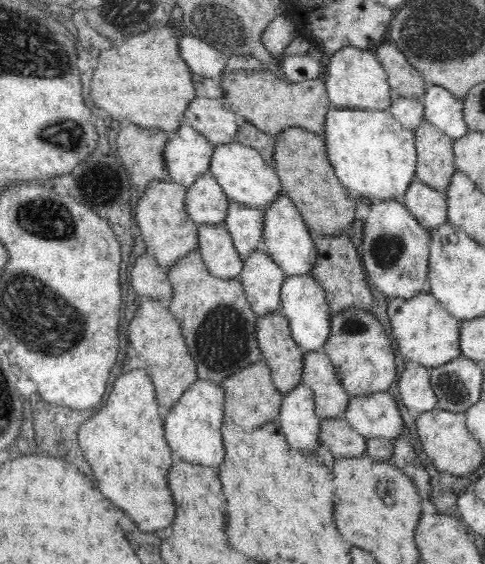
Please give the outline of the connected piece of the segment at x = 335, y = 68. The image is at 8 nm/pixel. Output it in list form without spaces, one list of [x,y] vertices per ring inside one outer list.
[[[343,47],[334,52],[324,63],[324,82],[331,104],[343,109],[362,111],[387,111],[392,105],[394,93],[388,76],[373,49]]]

